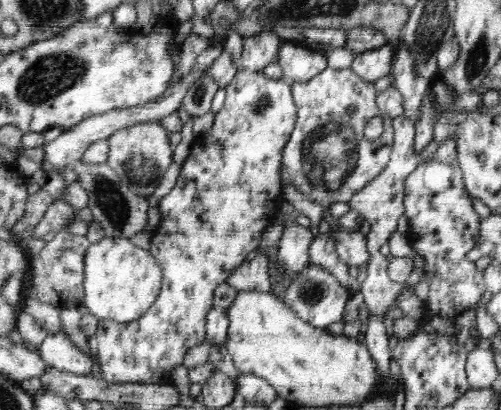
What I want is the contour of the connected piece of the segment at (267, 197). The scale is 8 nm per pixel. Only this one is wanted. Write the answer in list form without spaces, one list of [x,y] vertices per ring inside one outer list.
[[[244,69],[237,72],[235,78],[231,80],[231,84],[227,86],[223,107],[215,113],[213,126],[200,139],[196,139],[192,144],[190,153],[181,166],[179,176],[175,186],[169,194],[165,195],[159,201],[158,208],[161,213],[161,223],[158,228],[151,234],[150,253],[157,259],[163,271],[162,287],[155,302],[151,308],[141,318],[137,320],[119,323],[111,319],[99,319],[95,338],[98,342],[98,358],[100,368],[102,370],[103,379],[106,383],[168,383],[171,374],[177,366],[183,364],[187,350],[194,346],[206,343],[207,314],[213,308],[213,292],[219,284],[225,283],[229,278],[231,270],[235,270],[237,266],[241,266],[247,258],[247,254],[252,250],[258,250],[261,236],[265,229],[275,222],[278,210],[282,201],[282,182],[280,172],[282,168],[282,150],[289,140],[291,131],[296,123],[297,107],[292,98],[291,84],[285,79],[273,80],[273,78],[265,78],[261,71],[249,71]]]

